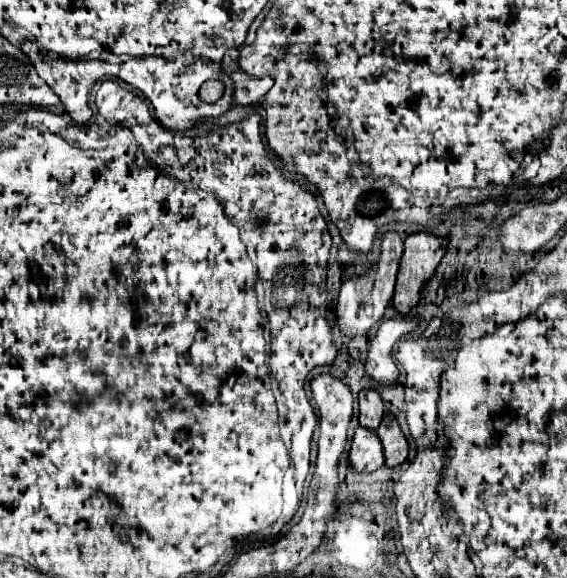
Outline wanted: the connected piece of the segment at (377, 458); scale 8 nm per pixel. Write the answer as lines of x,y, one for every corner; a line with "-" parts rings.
358,427
354,437
352,437
352,447
350,447
350,465
354,471
370,473
376,471
384,465
384,451
382,443
376,435
376,431

